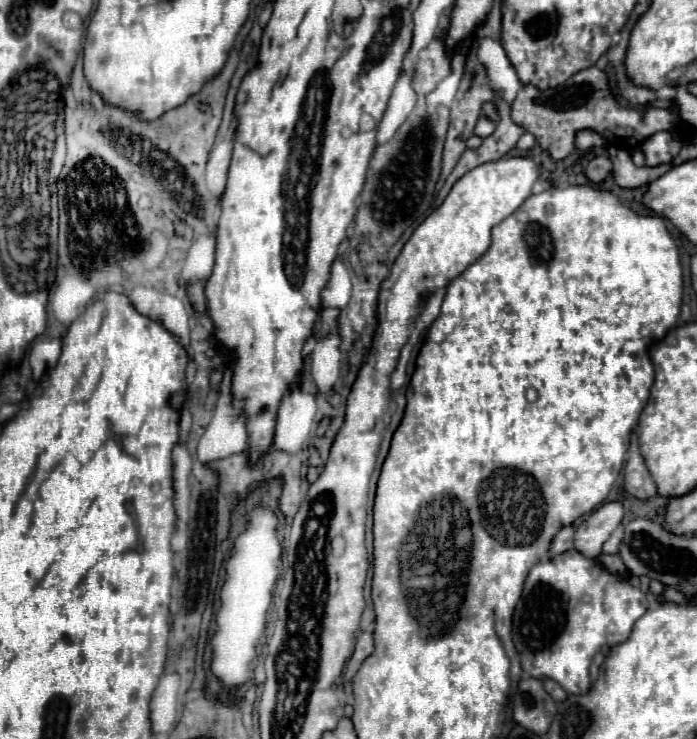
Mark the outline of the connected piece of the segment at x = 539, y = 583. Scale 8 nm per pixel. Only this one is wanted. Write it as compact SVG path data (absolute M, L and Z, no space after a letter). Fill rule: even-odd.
M575 549L543 559L531 569L525 581L521 601L517 603L517 609L513 615L513 643L519 651L521 667L531 677L553 679L567 693L583 695L591 687L589 665L595 653L601 647L623 643L629 637L633 623L647 611L647 607L649 607L647 597L641 593L639 587L633 587L629 581L623 581L611 575L609 571L599 567L597 561L587 559Z

